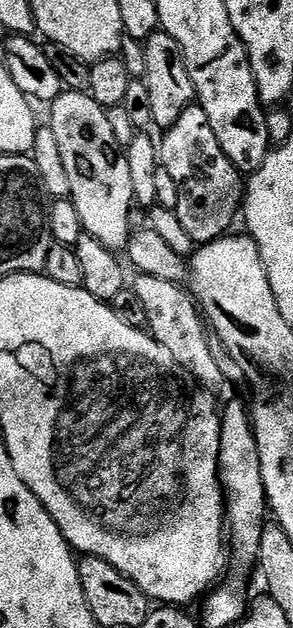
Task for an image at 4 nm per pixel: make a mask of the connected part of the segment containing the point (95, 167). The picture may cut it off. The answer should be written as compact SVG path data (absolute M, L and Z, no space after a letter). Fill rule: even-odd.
M64 91L50 105L52 121L50 127L54 138L58 138L58 151L62 153L62 166L66 166L66 178L70 178L70 199L82 218L82 226L87 235L98 238L102 246L120 254L127 249L128 238L132 232L127 217L134 205L134 186L130 186L130 166L128 157L122 151L114 130L110 130L110 118L106 109L88 92Z

